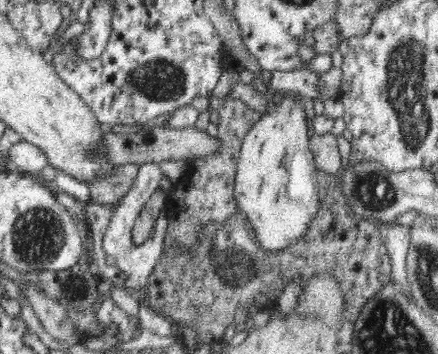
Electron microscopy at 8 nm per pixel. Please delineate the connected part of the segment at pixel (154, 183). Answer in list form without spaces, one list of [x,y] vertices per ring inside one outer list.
[[[145,163],[140,165],[132,187],[125,194],[121,203],[115,208],[114,216],[110,218],[110,224],[103,236],[102,248],[104,252],[106,255],[112,255],[116,258],[115,265],[119,270],[127,274],[126,287],[130,287],[130,289],[146,289],[148,277],[152,274],[154,267],[164,254],[164,238],[168,228],[165,207],[161,208],[158,214],[152,237],[150,238],[149,236],[148,240],[142,244],[134,244],[132,240],[132,231],[136,217],[142,212],[144,204],[148,201],[150,196],[152,196],[152,193],[159,188],[158,186],[162,174],[163,172],[158,163]]]

